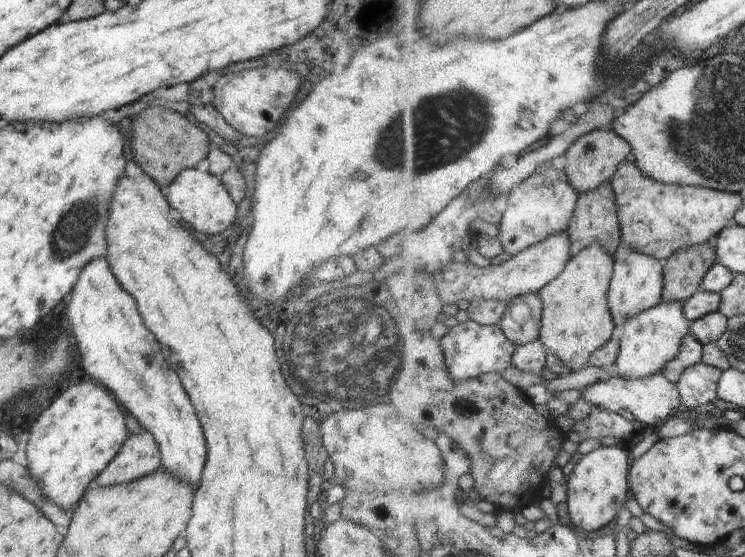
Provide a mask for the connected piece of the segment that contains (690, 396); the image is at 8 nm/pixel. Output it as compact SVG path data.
M698 363L690 367L682 375L679 387L684 407L698 410L706 403L719 398L719 384L723 377L723 370L706 363Z

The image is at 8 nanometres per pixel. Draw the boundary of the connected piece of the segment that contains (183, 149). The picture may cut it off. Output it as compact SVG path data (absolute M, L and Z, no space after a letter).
M150 107L134 118L132 126L133 166L150 176L159 188L168 186L181 170L196 169L210 152L208 135L172 108Z

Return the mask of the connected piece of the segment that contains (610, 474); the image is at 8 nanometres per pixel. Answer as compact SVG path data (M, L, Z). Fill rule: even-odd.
M601 447L585 457L575 466L574 472L568 478L567 505L572 523L576 528L586 533L598 532L614 518L625 506L631 488L631 468L633 457L631 452L612 447Z

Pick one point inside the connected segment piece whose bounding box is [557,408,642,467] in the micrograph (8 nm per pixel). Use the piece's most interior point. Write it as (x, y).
(601, 423)

